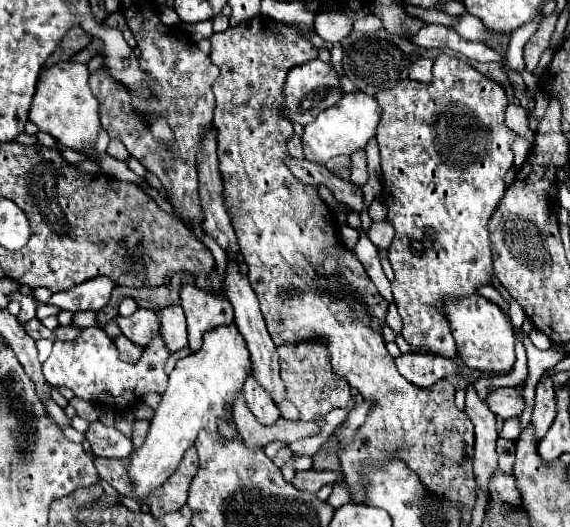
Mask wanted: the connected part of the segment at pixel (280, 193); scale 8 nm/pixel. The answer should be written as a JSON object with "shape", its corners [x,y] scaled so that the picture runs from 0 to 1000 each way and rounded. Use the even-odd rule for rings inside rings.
{"shape":[[[447,30],[437,42],[398,53],[388,65],[370,68],[370,118],[388,133],[384,148],[374,156],[377,178],[377,228],[384,269],[384,326],[391,338],[391,380],[405,410],[405,425],[416,444],[416,459],[430,501],[437,505],[437,535],[444,554],[454,565],[458,592],[465,600],[475,645],[482,657],[500,649],[532,649],[542,641],[560,641],[577,653],[584,698],[623,732],[640,759],[654,763],[640,805],[626,816],[619,839],[605,843],[595,861],[598,896],[616,926],[619,949],[640,956],[637,892],[647,884],[672,884],[686,869],[696,869],[725,892],[739,918],[760,934],[774,937],[791,953],[823,953],[823,968],[833,956],[833,907],[830,907],[830,805],[819,786],[798,774],[798,736],[781,717],[760,729],[760,740],[742,740],[714,725],[693,698],[689,679],[675,664],[668,641],[668,622],[675,619],[679,573],[661,554],[658,539],[644,524],[637,501],[626,486],[609,474],[591,452],[591,414],[584,398],[560,376],[553,353],[539,353],[521,342],[500,311],[504,269],[514,262],[514,235],[493,220],[493,171],[500,159],[504,137],[542,114],[556,110],[556,91],[535,72],[535,61],[525,46],[496,46],[472,30]],[[493,554],[504,554],[507,569],[493,565]]]}

